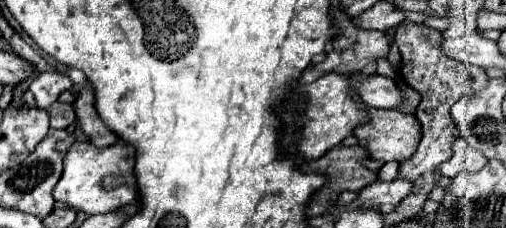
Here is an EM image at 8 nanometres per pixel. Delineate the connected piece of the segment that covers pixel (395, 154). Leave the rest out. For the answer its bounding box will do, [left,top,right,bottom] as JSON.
[353,107,421,163]

